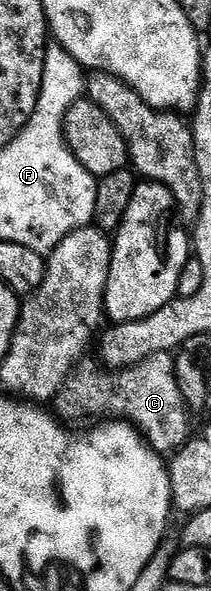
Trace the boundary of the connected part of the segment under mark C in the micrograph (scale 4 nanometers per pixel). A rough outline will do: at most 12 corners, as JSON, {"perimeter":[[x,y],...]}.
{"perimeter":[[157,351],[126,379],[126,419],[159,453],[192,435],[174,376],[175,356]]}

